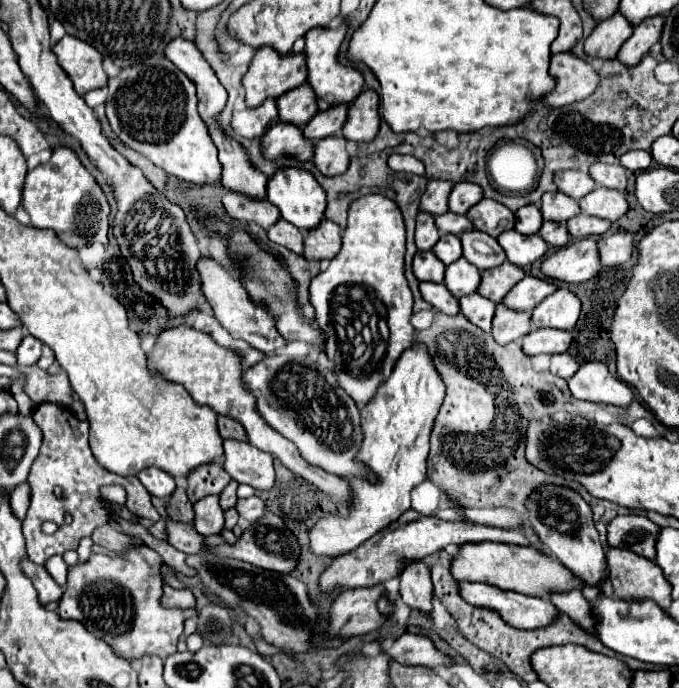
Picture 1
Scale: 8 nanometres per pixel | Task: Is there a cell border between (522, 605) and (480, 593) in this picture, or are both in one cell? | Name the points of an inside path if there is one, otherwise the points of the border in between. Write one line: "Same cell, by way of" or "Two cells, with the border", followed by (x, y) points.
Same cell, by way of (501, 602)

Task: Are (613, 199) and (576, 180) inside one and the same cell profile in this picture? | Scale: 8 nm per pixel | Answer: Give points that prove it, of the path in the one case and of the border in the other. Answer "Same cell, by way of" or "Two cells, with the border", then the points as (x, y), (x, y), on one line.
Two cells, with the border (578, 201), (581, 200), (581, 198), (584, 198), (587, 194), (589, 194), (589, 192), (595, 190), (595, 188), (598, 187), (598, 185)

